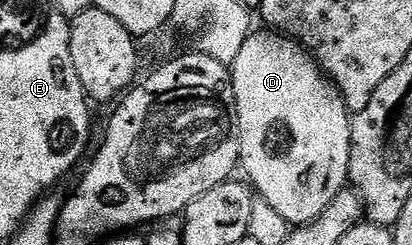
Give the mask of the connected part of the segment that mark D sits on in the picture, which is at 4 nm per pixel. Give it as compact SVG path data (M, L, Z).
M261 28L258 34L257 31L250 33L249 38L243 40L243 48L239 48L239 56L235 56L231 73L233 75L233 91L237 101L237 127L241 133L240 165L243 167L243 170L245 166L246 176L244 175L244 177L251 183L252 189L267 204L271 204L271 208L275 208L275 212L279 212L279 216L283 216L283 220L289 222L290 227L296 228L311 225L316 218L323 216L323 212L329 207L331 200L335 200L335 196L339 196L339 192L346 189L349 182L351 128L353 123L351 121L351 112L345 106L343 96L338 92L337 87L325 77L321 67L313 59L313 55L300 42L268 28Z

